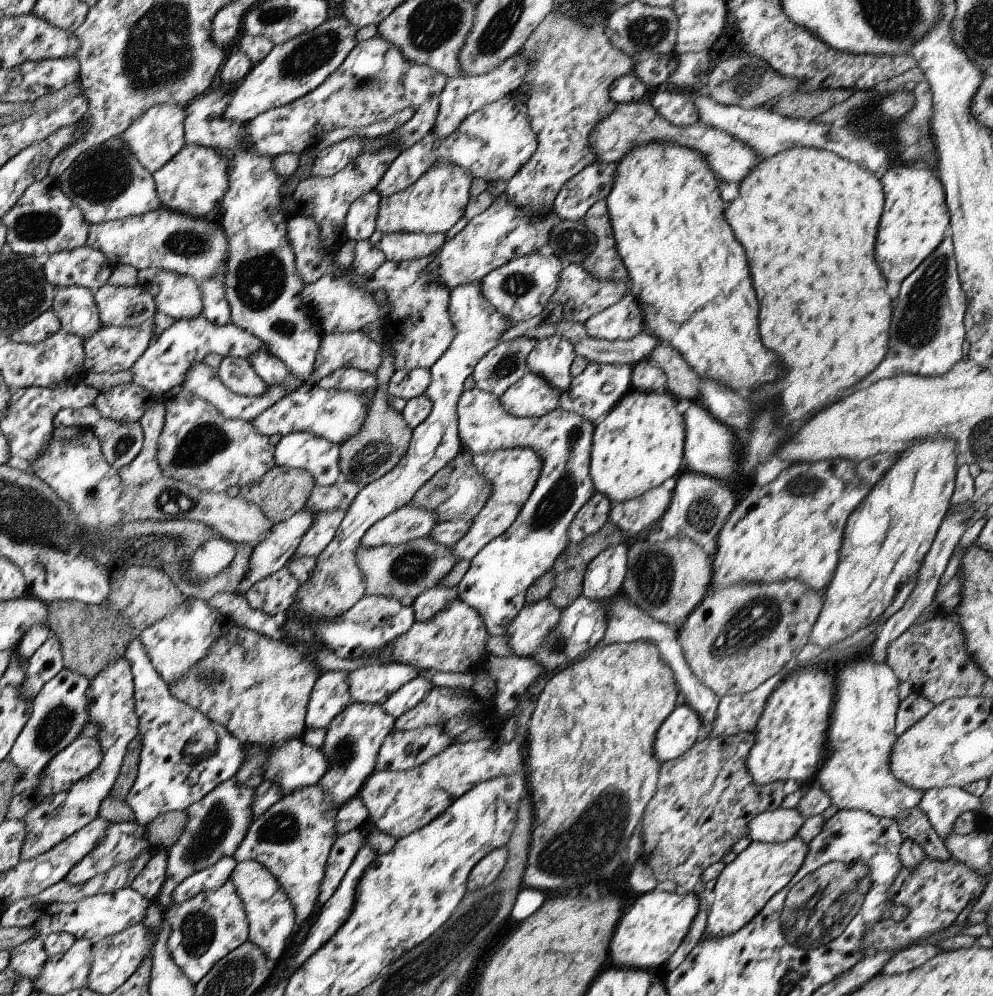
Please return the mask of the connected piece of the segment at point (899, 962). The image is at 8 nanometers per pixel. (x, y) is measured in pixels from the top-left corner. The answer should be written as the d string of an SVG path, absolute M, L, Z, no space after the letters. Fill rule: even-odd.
M922 942L900 949L890 957L882 967L880 973L883 975L893 975L912 970L922 966L927 960L942 951L939 946L924 944Z

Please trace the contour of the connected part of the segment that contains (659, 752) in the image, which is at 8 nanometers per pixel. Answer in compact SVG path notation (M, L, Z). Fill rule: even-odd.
M677 706L658 727L653 755L662 763L682 756L698 741L702 725L699 714L691 706Z

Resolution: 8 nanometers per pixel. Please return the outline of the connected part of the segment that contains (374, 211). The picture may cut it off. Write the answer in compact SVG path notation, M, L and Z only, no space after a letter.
M374 190L357 198L348 209L343 234L348 239L368 241L376 231L381 196Z

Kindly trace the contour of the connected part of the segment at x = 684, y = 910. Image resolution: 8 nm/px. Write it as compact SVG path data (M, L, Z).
M656 892L639 895L634 905L628 908L618 921L614 934L609 944L609 956L613 966L630 967L635 969L650 970L650 968L663 969L667 960L678 950L690 925L699 911L699 898L692 893L678 895L673 892Z

